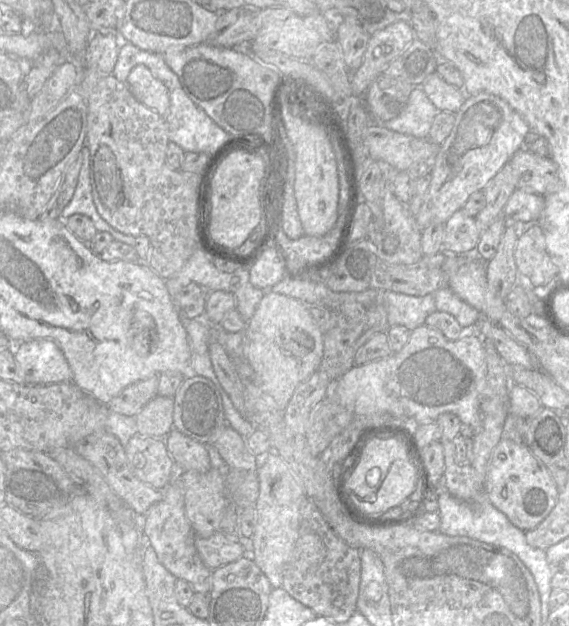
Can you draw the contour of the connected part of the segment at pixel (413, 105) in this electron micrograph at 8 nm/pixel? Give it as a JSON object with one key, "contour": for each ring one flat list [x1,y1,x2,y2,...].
{"contour":[[415,86,401,113,378,123,388,129,419,138,428,138,435,116,441,112,429,99,422,86]]}

